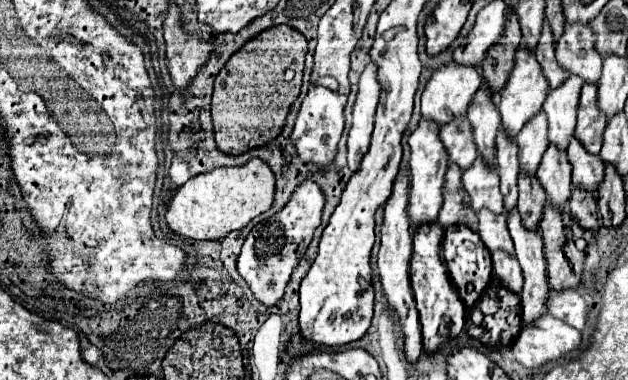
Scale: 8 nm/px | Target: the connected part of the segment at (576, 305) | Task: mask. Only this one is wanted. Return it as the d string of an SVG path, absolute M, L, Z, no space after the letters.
M564 289L564 291L548 291L548 313L556 319L566 321L568 325L576 327L578 331L586 325L586 313L588 305L584 303L584 297L578 291Z

